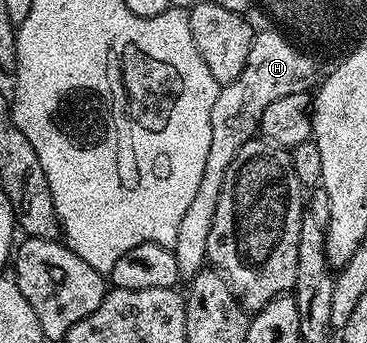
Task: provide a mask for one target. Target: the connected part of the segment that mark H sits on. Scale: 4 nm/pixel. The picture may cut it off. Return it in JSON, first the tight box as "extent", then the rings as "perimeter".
{"extent":[174,31,317,278],"perimeter":[[[257,31],[253,35],[242,74],[238,74],[234,82],[223,85],[214,102],[214,110],[210,114],[210,154],[206,154],[202,186],[198,186],[198,194],[178,230],[174,249],[181,277],[191,278],[205,267],[208,259],[206,242],[210,238],[210,226],[214,226],[214,210],[222,194],[222,182],[226,182],[226,170],[230,170],[230,162],[234,162],[238,150],[257,135],[266,108],[272,102],[278,102],[278,98],[286,98],[295,92],[308,92],[317,83],[315,62],[302,49],[295,48],[291,44],[293,41],[281,32]]]}

